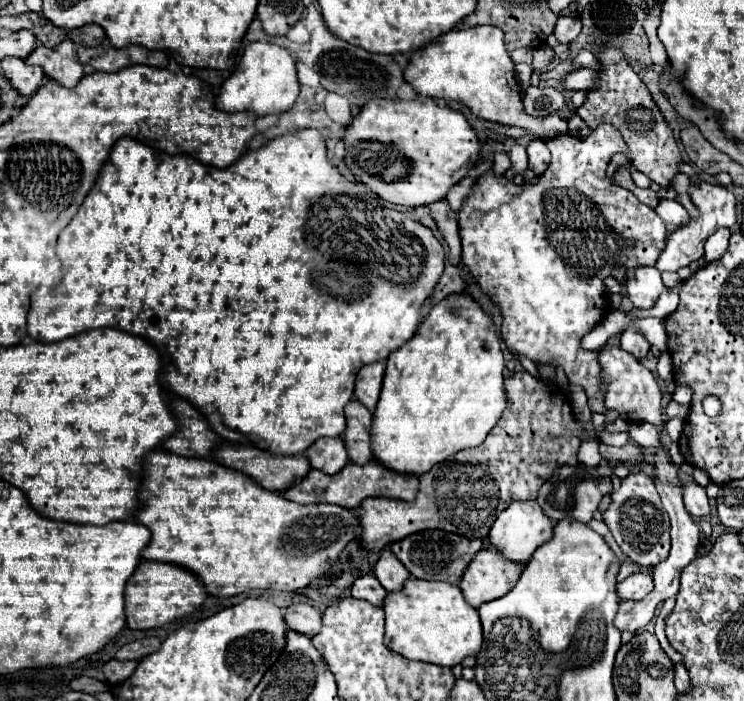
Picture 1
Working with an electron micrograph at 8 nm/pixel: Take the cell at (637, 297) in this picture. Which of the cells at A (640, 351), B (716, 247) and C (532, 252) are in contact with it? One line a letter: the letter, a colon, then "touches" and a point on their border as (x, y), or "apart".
A: apart
B: apart
C: touches (640, 266)

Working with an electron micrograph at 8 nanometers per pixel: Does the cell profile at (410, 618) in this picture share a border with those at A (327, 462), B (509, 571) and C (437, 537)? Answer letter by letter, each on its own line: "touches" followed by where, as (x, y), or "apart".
A: apart
B: touches (465, 599)
C: touches (434, 580)

